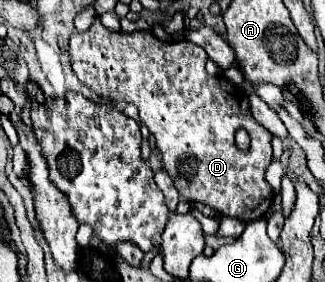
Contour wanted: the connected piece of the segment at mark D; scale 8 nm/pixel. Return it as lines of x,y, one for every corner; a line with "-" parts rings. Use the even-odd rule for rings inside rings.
95,18
95,24
87,32
75,32
71,36
69,58
77,78
97,96
109,102
125,100
137,106
141,122
155,136
163,160
163,170
171,176
175,188
185,200
205,204
219,212
221,216
239,218
243,222
253,222
265,216
275,196
265,180
265,172
273,162
271,156
273,134
267,132
251,116
249,98
243,92
243,88
237,88
225,76
211,76
205,70
207,54
203,54
203,48
187,40
163,42
155,38
151,30
137,30
131,34
111,32
99,22
99,18
-
239,128
245,128
251,138
251,148
247,152
241,152
235,146
235,132

